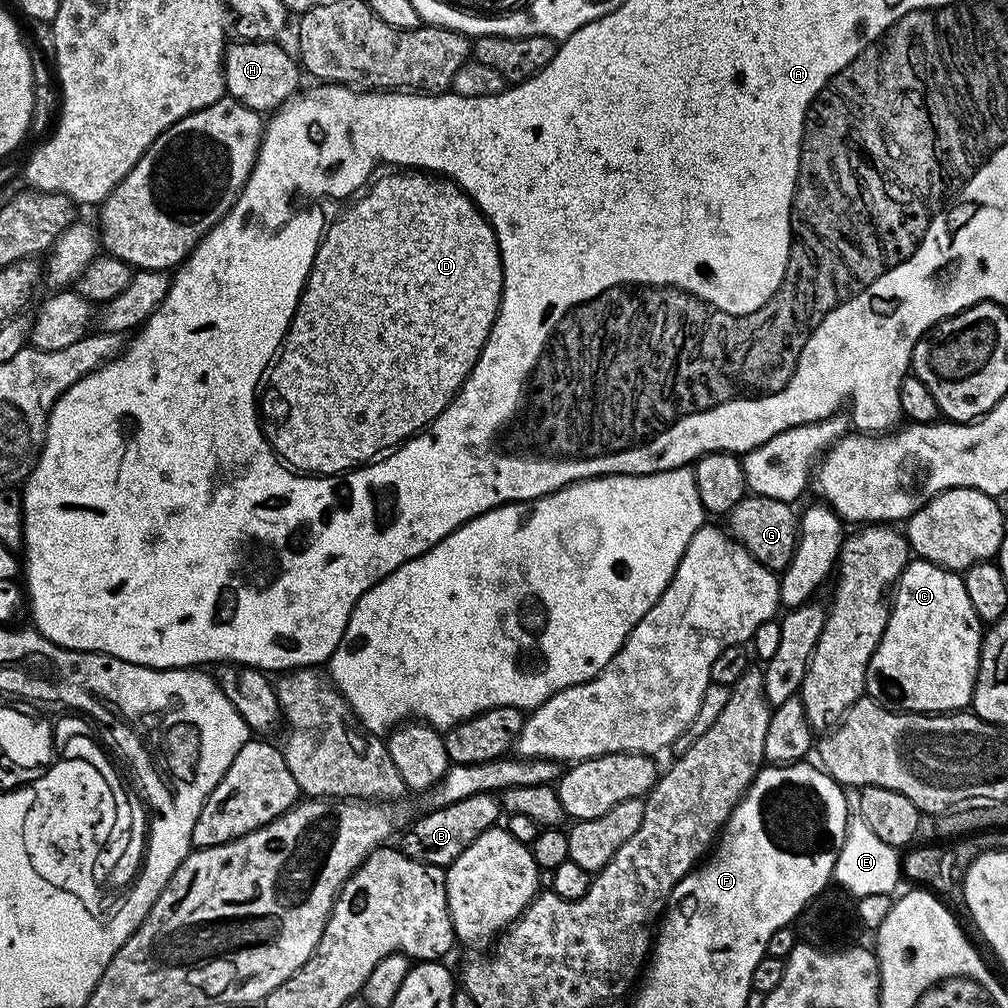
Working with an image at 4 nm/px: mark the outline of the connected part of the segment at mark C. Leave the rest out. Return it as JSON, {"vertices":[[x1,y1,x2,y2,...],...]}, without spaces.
{"vertices":[[909,559,890,600,886,630,870,658,866,685,892,683,900,695,899,707,909,714,947,714,967,709,980,665,981,639,982,621,976,616,970,594,966,594,963,575,948,572,928,560]]}

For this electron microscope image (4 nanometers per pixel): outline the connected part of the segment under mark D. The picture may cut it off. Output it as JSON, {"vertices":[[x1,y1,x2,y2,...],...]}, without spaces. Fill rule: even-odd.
{"vertices":[[416,170,394,174,396,175,384,176,381,180,373,179,372,189,370,184,367,191,359,197,361,200,353,208,346,209,329,226,320,249,315,249,312,268,308,272,308,281,304,284,296,312,292,315,292,324,284,336,278,359,271,365,276,376,266,376,266,383,271,386,272,392,262,392,258,400,258,415,262,421,264,439,289,468,301,474,334,476,351,472,354,468,372,462,372,452,376,452,376,448,384,448,384,444,392,444,392,440,403,444,425,431,438,418,438,414,446,410,446,406,467,380,472,367,478,362,484,343,488,341,496,315,500,312,500,299,504,297,504,263,500,260,496,230,488,217,476,207,476,203,463,188,447,178]]}

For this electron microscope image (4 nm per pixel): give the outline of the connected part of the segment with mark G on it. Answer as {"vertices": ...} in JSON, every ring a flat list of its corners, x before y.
{"vertices":[[750,494,728,513,726,528,732,539,743,545,756,561,779,574,789,565,799,540,799,513,793,508,795,507,785,500]]}

